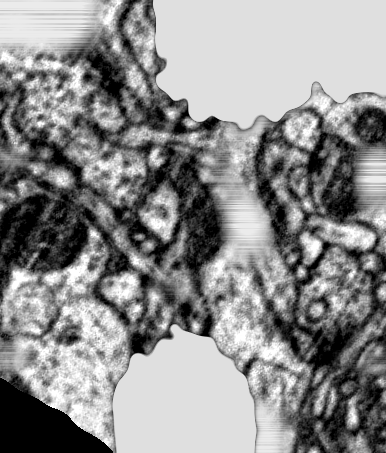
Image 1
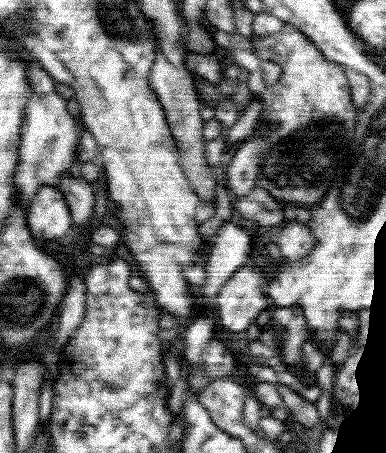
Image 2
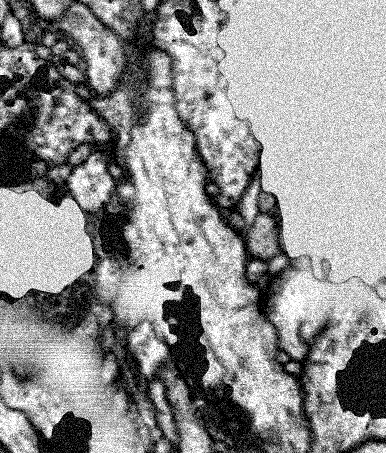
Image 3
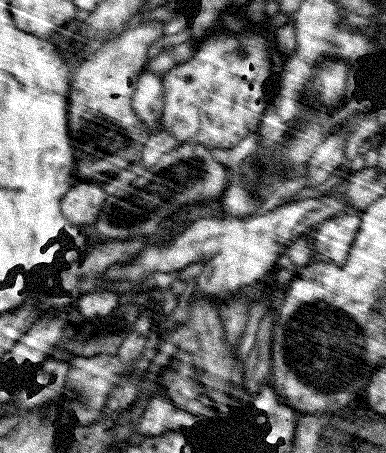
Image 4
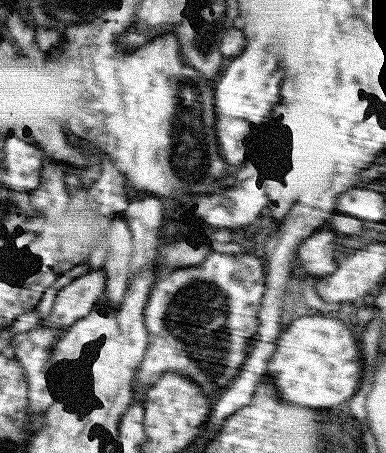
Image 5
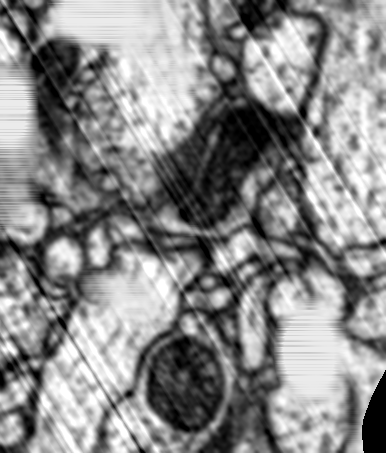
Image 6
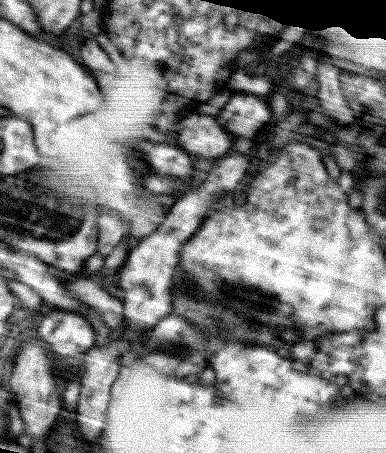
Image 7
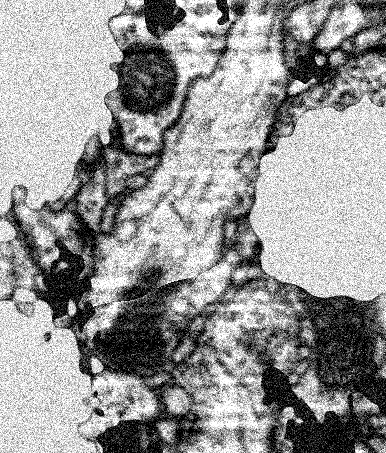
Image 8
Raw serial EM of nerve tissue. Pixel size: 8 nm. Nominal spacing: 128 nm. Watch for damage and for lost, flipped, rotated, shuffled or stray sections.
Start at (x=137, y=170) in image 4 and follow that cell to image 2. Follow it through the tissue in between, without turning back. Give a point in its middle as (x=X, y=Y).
(x=253, y=212)

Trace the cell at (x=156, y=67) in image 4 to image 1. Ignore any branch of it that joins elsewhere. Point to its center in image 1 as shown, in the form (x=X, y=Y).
(x=369, y=263)

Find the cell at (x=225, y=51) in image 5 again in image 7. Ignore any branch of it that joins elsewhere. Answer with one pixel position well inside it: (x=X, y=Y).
(x=302, y=351)

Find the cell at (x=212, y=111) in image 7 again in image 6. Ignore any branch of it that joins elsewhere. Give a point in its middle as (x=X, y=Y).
(x=54, y=290)

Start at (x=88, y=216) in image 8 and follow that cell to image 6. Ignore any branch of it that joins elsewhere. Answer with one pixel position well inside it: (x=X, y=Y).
(x=247, y=272)

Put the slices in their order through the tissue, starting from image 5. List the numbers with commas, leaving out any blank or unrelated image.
5, 7, 6, 8, 3, 2, 1, 4

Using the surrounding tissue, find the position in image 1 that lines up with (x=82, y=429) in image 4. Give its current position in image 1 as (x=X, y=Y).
(x=104, y=23)

